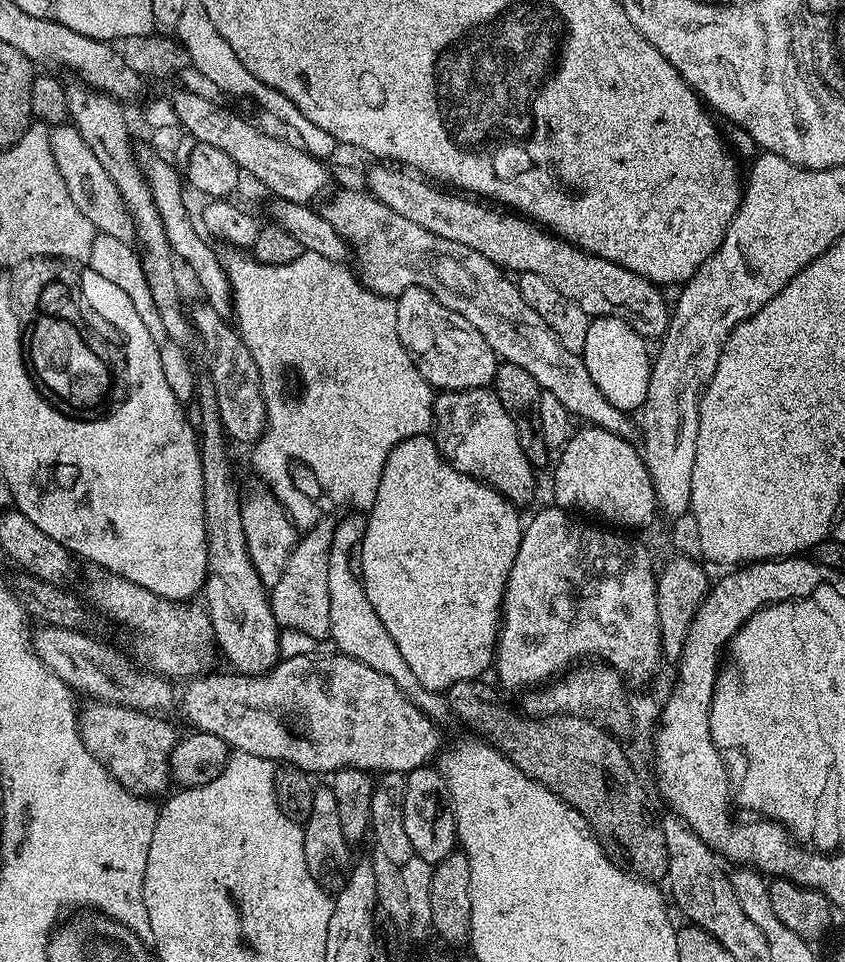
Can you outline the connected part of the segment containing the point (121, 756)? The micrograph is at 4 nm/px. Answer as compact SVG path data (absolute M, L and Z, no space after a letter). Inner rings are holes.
M88 702L84 708L79 709L80 717L80 737L86 746L86 750L90 750L90 754L101 764L107 772L115 778L134 796L143 796L145 798L156 798L159 792L167 793L170 788L170 777L168 774L168 763L170 762L170 754L174 750L178 739L178 731L168 720L162 719L159 715L149 714L147 712L136 711L132 708L124 708L122 705Z

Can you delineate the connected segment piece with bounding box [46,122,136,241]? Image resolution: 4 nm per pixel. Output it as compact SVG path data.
M68 122L57 124L47 133L46 143L54 154L54 162L58 162L58 174L62 174L62 182L66 182L66 194L70 194L70 202L74 202L74 206L78 206L78 210L90 218L97 233L131 241L136 231L132 216L122 202L122 194L118 194L118 186L110 182L110 174L106 174L94 150L86 146L86 138L82 138L80 131Z

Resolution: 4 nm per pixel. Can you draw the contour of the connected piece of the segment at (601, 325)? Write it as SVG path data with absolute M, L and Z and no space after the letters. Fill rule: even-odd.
M617 316L595 317L590 330L586 330L586 346L582 353L586 370L590 370L590 378L594 378L594 386L602 390L606 402L625 414L635 413L646 402L653 357L644 344L647 344L645 337L639 336L627 320L619 320Z

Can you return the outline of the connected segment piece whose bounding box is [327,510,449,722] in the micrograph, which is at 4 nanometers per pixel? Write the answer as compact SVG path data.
M352 510L348 516L340 516L336 521L333 542L330 545L330 560L327 569L327 589L330 598L330 640L336 643L337 653L354 658L370 670L378 670L378 674L386 674L402 690L402 694L414 706L418 706L421 712L431 716L433 721L440 722L443 716L449 715L447 699L442 698L441 693L422 686L418 678L414 678L414 670L406 666L406 658L398 654L398 648L394 646L394 638L382 626L382 618L374 614L374 606L370 606L370 600L366 598L364 581L358 575L354 567L354 549L364 537L364 531L368 525L368 517L363 511Z

